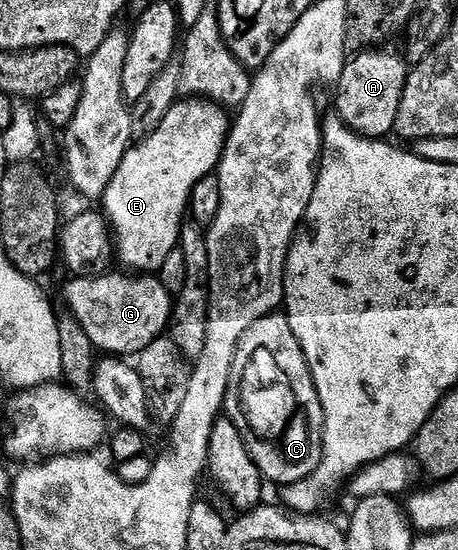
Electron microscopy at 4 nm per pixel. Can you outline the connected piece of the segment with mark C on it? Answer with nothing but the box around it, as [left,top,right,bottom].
[253,335,325,487]

